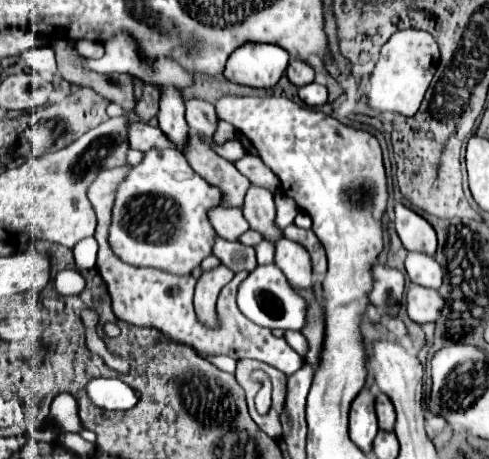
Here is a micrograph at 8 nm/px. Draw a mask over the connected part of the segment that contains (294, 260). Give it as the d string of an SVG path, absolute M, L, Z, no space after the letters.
M280 237L274 243L274 263L282 269L290 285L294 287L310 287L312 285L312 267L310 267L310 255L308 251L298 245L296 241L290 241L286 237Z

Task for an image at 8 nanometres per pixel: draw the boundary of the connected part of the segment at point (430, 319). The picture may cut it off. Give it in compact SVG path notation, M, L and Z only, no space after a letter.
M412 285L406 295L406 311L414 323L434 323L444 307L444 299L434 289Z

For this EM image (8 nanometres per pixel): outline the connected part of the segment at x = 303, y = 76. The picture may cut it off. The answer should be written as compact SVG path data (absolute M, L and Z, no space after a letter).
M300 59L290 61L286 75L296 87L302 87L302 85L308 85L314 81L314 69L306 61L300 61Z

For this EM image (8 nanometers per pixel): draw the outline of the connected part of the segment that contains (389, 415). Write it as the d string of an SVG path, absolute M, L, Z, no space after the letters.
M384 393L376 395L376 415L378 415L380 429L384 429L384 431L392 431L394 429L394 419L396 419L394 405L392 405L390 397L386 397Z

